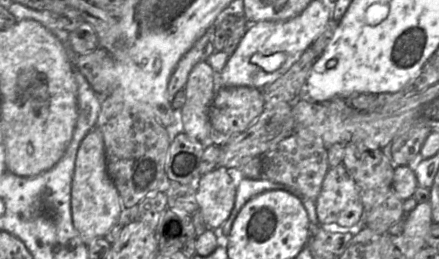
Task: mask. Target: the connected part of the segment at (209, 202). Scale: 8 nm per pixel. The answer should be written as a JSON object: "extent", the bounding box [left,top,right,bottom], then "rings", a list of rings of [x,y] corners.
{"extent":[194,167,236,229],"rings":[[[216,167],[194,183],[196,199],[209,229],[221,227],[229,218],[236,199],[236,186],[227,169]]]}

